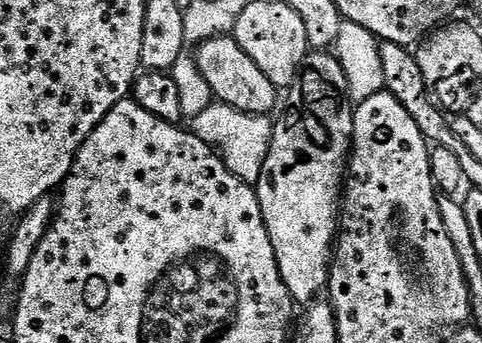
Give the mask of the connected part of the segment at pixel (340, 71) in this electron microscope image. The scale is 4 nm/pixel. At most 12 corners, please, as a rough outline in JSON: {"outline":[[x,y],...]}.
{"outline":[[309,52],[257,193],[296,303],[326,291],[355,111]]}

